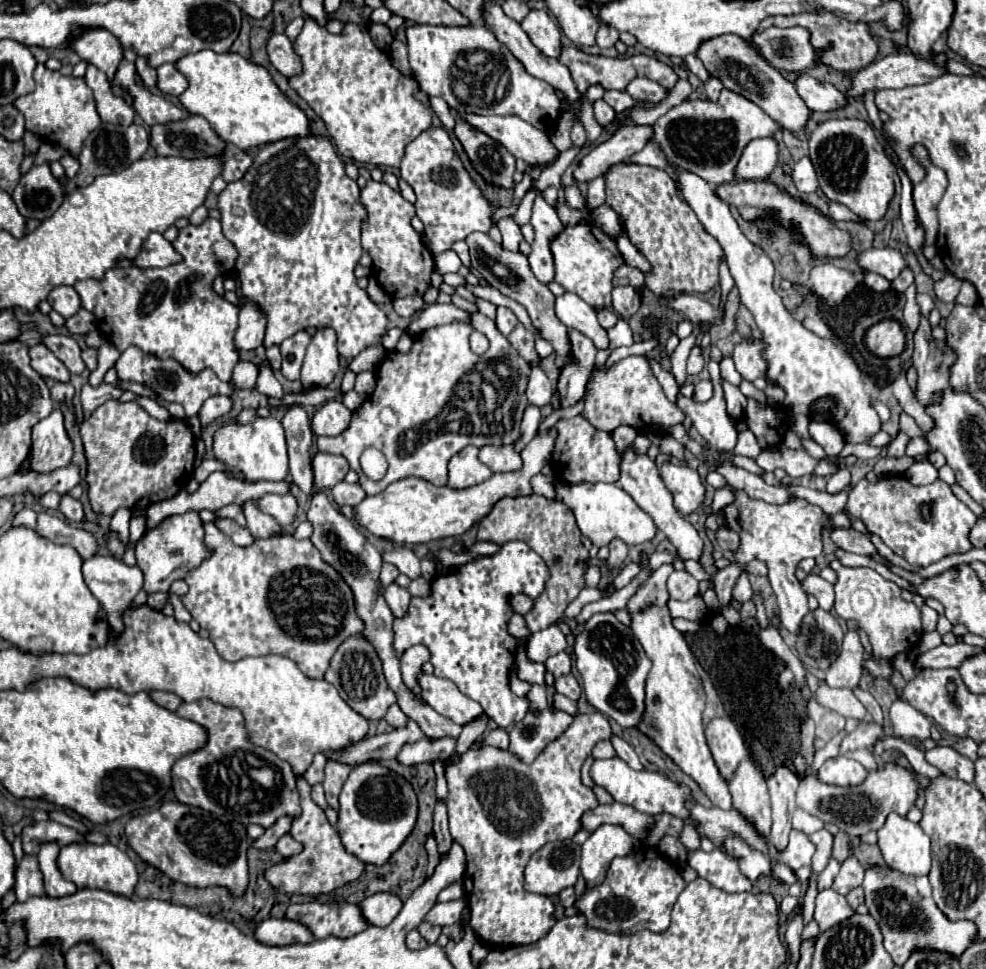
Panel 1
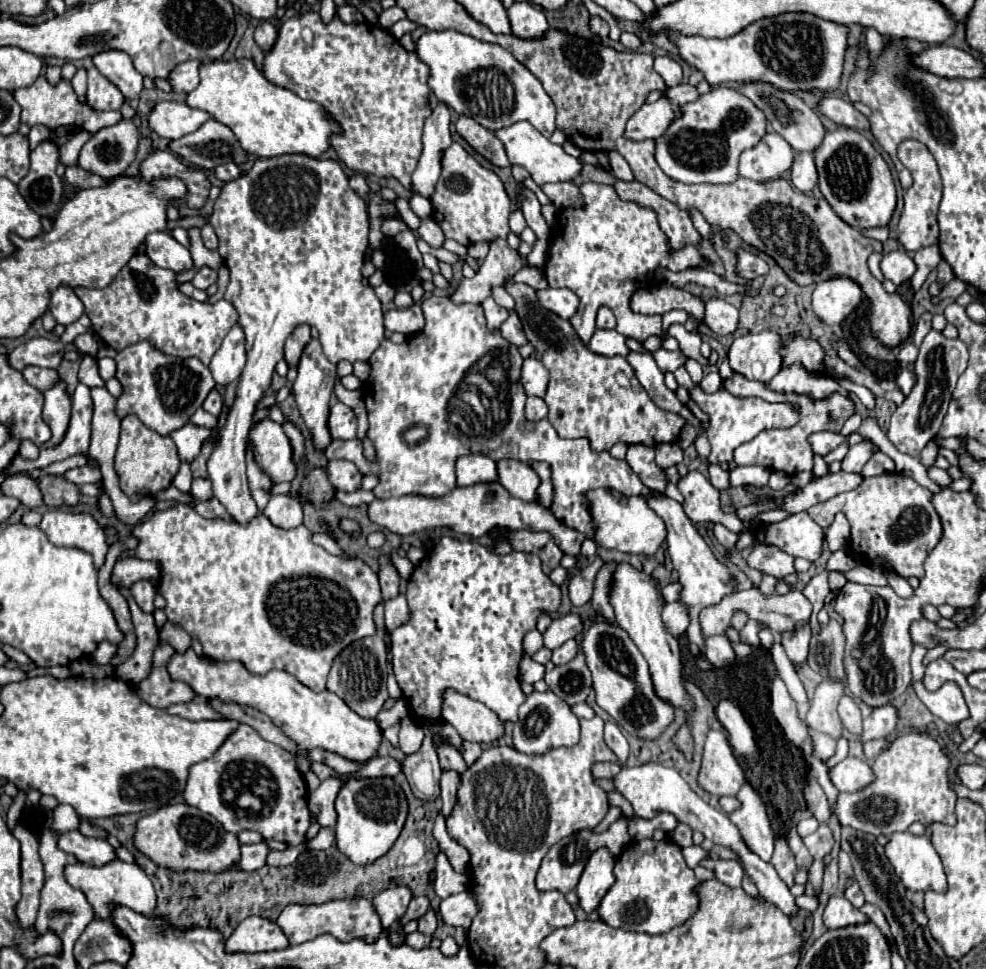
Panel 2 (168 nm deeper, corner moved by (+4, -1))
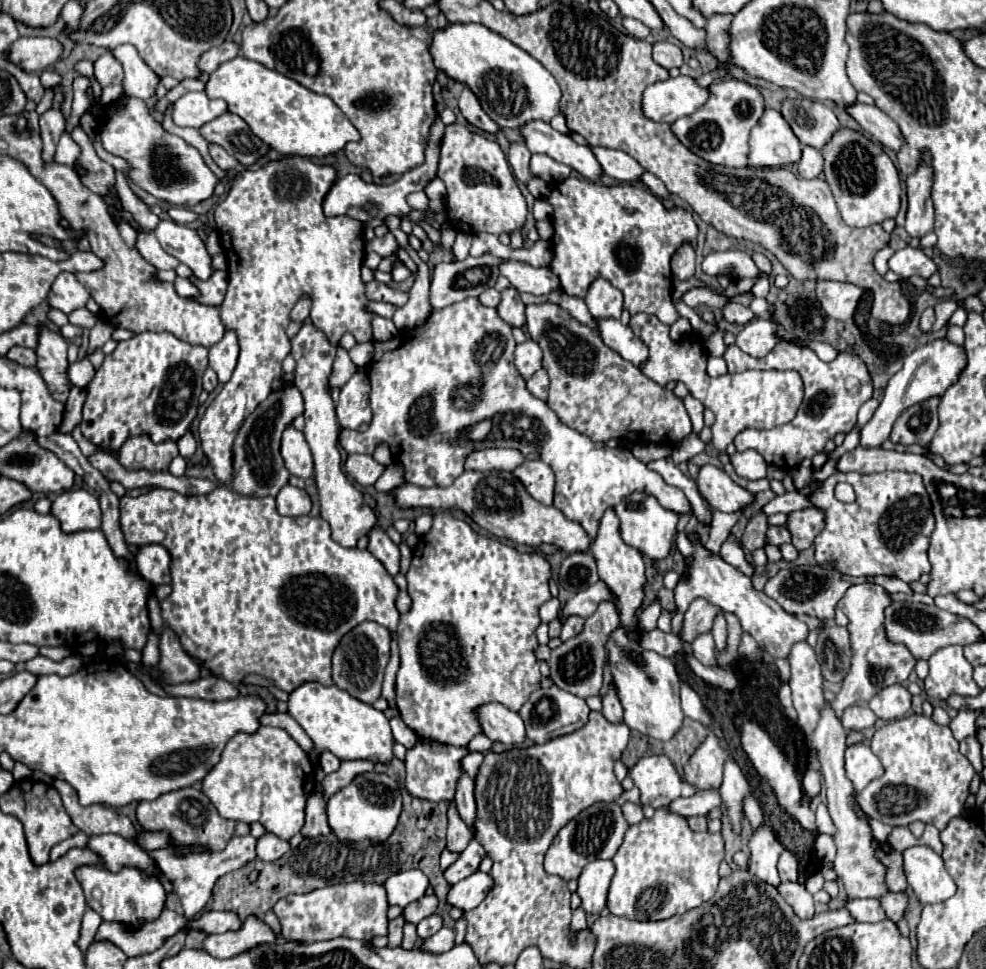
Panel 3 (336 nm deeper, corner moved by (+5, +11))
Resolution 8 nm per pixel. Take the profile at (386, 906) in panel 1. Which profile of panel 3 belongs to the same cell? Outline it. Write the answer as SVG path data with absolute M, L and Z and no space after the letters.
M404 870L396 872L384 882L386 894L388 894L388 904L390 906L400 906L406 908L410 902L416 902L424 896L424 890L428 888L428 880L424 872L418 870Z

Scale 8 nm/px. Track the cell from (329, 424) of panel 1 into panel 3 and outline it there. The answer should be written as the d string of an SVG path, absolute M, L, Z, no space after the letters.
M356 372L342 388L340 388L340 400L336 404L336 416L342 428L356 430L360 424L368 424L372 420L370 404L370 384L364 372Z

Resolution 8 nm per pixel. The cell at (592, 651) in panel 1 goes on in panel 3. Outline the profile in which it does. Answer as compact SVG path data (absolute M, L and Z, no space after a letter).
M620 626L608 636L604 648L612 672L612 686L624 708L624 724L644 736L670 740L680 730L684 718L680 708L680 678L674 664L656 652L640 648Z

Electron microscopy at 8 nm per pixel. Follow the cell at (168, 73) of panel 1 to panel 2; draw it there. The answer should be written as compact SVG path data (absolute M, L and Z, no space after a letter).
M189 60L189 62L183 62L179 64L173 72L171 72L171 86L175 92L193 92L197 86L199 86L199 68L203 66L203 62L199 60Z

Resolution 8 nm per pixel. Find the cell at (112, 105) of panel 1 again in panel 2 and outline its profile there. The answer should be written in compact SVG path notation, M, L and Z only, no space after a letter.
M89 68L87 78L89 78L87 102L93 110L119 110L121 108L121 104L125 102L123 94L97 68Z

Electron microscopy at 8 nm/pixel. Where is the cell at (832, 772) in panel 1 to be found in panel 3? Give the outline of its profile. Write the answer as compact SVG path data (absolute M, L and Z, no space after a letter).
M852 744L846 750L846 776L860 792L870 780L882 776L882 762L868 744Z

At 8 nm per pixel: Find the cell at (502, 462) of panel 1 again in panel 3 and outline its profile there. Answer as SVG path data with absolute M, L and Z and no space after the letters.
M524 460L512 474L524 484L532 498L546 506L552 504L554 472L548 464L544 464L542 460Z

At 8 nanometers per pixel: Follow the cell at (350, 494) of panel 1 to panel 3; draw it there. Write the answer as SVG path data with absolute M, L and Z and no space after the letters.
M392 462L390 466L386 466L386 470L382 472L382 476L378 478L378 482L374 484L374 488L378 492L390 492L394 488L398 488L400 484L404 484L404 476L402 476L402 466L398 462Z

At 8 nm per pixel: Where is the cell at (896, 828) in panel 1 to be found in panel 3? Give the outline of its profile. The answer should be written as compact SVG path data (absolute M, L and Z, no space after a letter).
M918 844L902 852L904 874L922 904L942 902L954 896L956 884L944 868L944 860L930 846Z

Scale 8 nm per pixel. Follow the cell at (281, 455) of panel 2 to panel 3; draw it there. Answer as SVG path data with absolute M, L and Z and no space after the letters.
M288 424L282 434L280 454L282 454L284 464L290 474L300 476L300 478L310 478L314 474L312 454L304 440L304 434L300 430L296 430L292 424Z

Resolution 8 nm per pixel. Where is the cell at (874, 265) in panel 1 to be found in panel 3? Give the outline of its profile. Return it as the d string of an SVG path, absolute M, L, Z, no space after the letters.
M912 246L896 250L888 260L888 266L900 278L910 278L914 274L922 278L930 278L936 272L936 264L920 248L912 248Z

